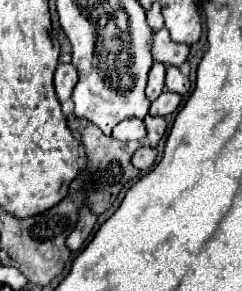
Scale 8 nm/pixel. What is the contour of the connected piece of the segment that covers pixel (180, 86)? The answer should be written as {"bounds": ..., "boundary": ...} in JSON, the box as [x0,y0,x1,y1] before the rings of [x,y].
{"bounds":[165,66,191,94],"boundary":[[[169,66],[167,68],[167,76],[165,76],[165,86],[169,92],[177,92],[177,94],[187,94],[191,88],[191,82],[185,74],[179,72],[179,68]]]}

